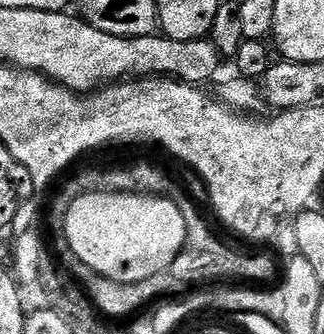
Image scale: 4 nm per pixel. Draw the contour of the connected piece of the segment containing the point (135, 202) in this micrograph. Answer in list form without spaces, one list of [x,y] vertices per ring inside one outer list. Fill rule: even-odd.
[[[91,191],[79,196],[71,205],[65,218],[63,238],[69,242],[69,251],[83,265],[111,277],[111,281],[124,283],[144,283],[162,271],[168,272],[169,266],[185,244],[185,222],[183,213],[174,205],[172,198],[157,193],[130,193],[128,191]]]

